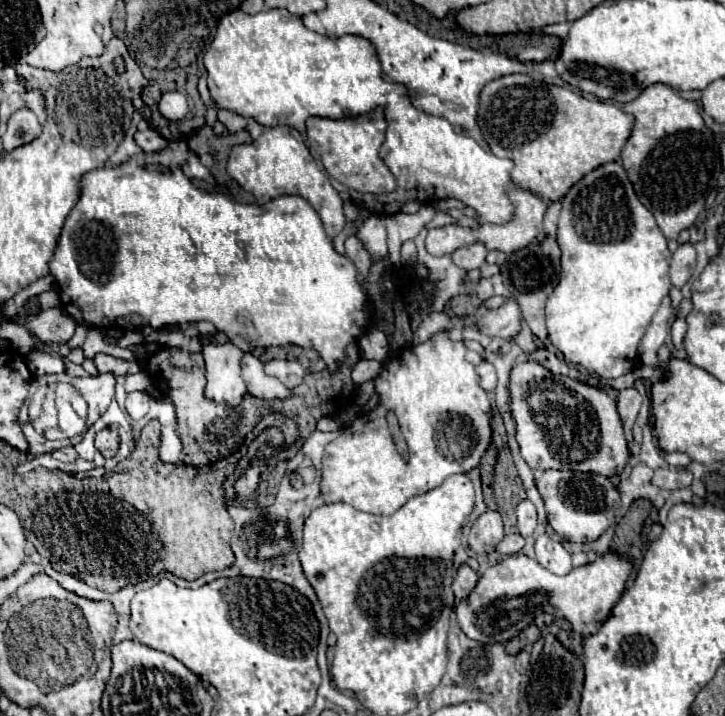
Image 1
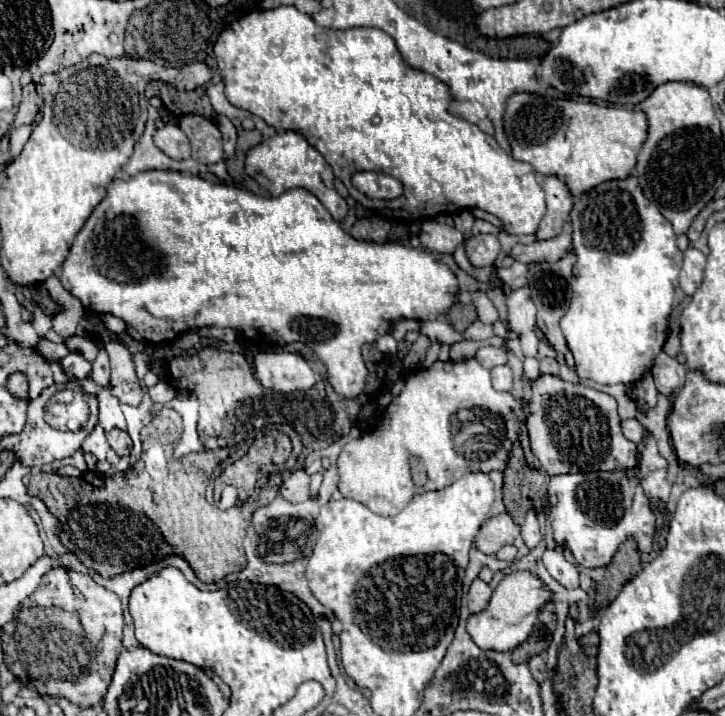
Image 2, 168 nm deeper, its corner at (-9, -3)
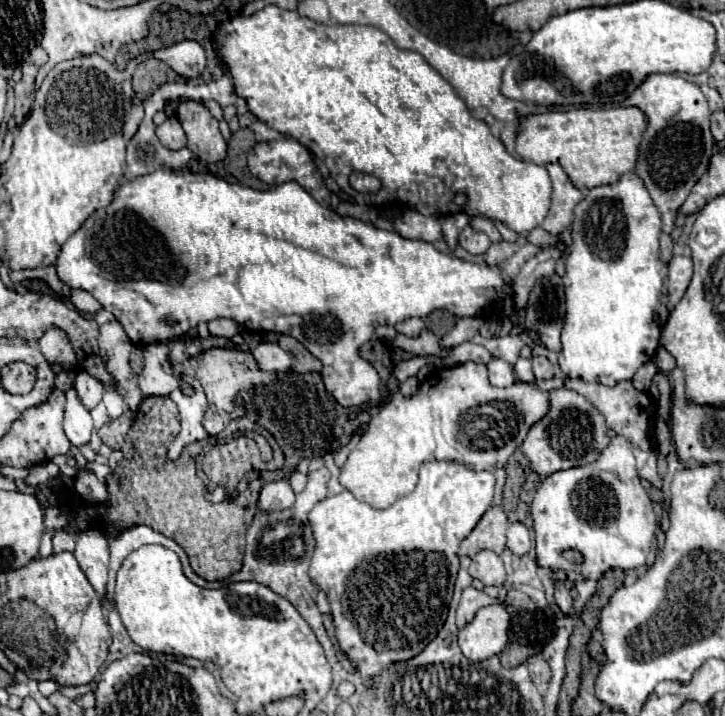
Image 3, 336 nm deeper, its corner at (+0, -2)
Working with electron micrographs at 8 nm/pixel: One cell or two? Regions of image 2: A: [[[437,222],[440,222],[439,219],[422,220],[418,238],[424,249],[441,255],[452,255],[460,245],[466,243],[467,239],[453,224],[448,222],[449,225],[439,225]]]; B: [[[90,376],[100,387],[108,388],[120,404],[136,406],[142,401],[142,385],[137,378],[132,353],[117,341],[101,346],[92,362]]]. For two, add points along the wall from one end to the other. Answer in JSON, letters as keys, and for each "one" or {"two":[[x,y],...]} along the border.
{"A":"one","B":{"two":[[101,346],[106,350],[109,361],[108,387]]}}

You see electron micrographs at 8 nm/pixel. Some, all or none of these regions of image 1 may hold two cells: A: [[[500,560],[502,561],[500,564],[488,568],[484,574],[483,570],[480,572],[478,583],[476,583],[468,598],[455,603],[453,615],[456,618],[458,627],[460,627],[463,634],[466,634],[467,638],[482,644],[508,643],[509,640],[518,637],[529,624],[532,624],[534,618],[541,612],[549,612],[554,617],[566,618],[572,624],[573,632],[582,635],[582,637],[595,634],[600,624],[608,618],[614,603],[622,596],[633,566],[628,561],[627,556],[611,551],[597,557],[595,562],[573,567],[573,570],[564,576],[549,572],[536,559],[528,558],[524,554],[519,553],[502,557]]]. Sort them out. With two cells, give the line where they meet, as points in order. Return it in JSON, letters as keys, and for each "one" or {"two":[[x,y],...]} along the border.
{"A":"one"}

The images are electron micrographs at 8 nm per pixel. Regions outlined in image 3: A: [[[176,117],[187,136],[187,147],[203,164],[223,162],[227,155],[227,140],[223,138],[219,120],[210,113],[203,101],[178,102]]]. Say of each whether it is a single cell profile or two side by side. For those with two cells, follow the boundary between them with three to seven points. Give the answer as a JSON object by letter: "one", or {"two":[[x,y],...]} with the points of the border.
{"A":"one"}

